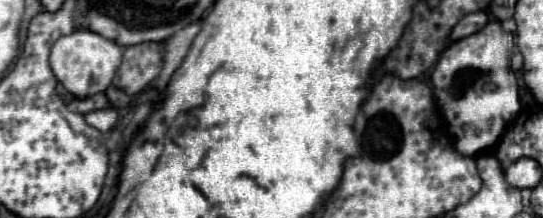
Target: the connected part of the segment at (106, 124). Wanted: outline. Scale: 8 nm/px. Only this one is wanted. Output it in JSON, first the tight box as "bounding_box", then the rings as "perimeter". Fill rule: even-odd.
{"bounding_box":[85,108,117,132],"perimeter":[[[103,108],[103,110],[95,110],[95,112],[87,112],[85,120],[89,126],[93,126],[101,132],[109,132],[117,122],[117,110],[115,108]]]}

